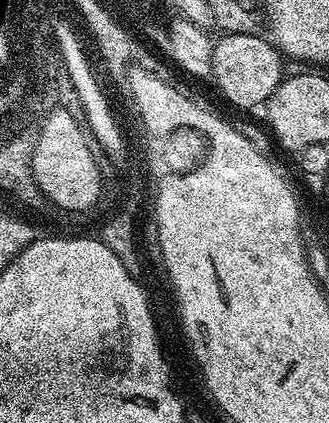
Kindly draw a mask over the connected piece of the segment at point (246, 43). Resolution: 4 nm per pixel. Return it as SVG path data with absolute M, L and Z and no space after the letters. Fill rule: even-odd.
M225 34L213 45L212 79L217 88L225 95L229 104L237 108L257 108L269 103L271 94L280 86L283 79L281 72L280 51L261 34Z

